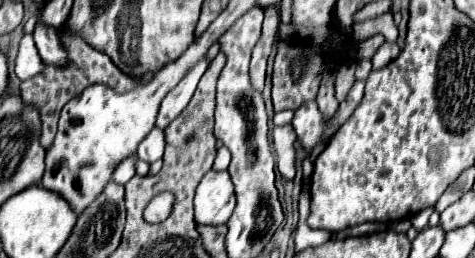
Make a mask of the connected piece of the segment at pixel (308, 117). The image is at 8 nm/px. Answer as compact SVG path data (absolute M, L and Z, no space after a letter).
M316 101L304 103L296 113L294 113L294 131L298 135L298 141L304 145L306 151L312 151L320 141L320 133L328 127L328 121L320 117Z

